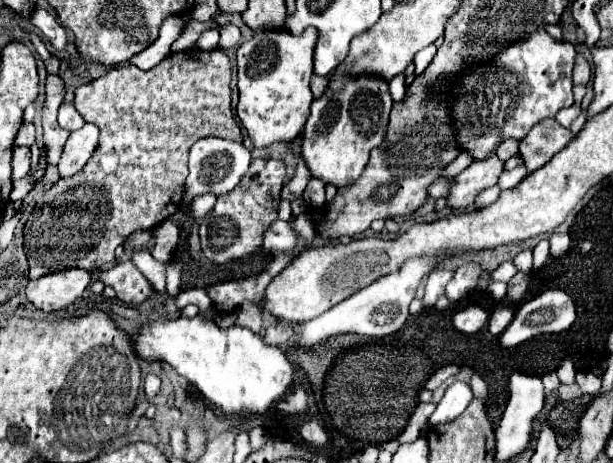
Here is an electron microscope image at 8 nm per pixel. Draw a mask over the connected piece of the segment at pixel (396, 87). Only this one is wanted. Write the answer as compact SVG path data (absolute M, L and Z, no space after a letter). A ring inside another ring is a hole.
M401 73L401 75L397 75L395 79L391 79L389 87L391 87L391 97L393 97L393 101L399 101L401 97L405 97L405 91L407 91L407 85L405 85L405 75Z

